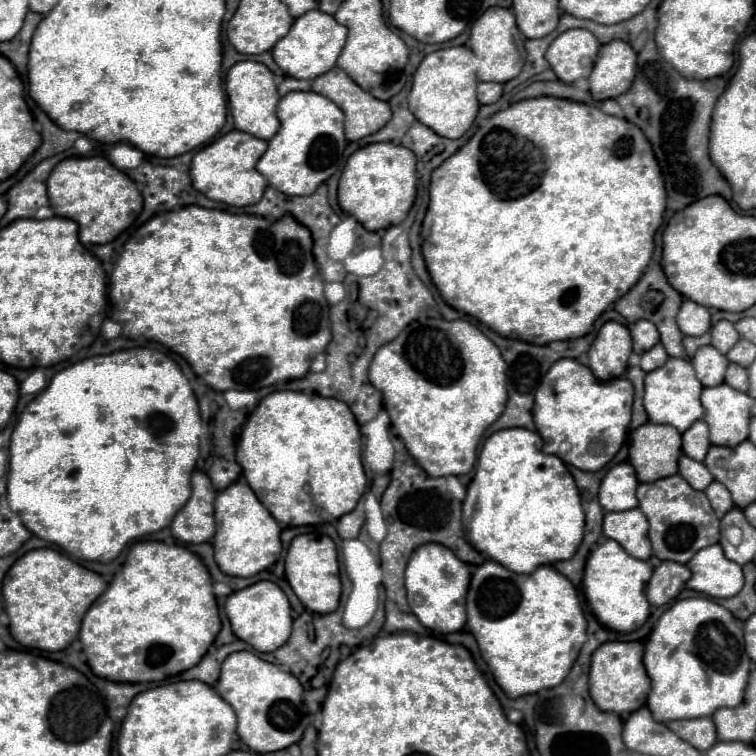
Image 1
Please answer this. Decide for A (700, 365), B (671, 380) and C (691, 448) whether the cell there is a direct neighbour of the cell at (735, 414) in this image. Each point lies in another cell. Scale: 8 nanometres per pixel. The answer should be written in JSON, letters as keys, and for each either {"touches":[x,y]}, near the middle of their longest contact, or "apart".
{"A":{"touches":[713,386]},"B":{"touches":[702,404]},"C":{"touches":[708,431]}}

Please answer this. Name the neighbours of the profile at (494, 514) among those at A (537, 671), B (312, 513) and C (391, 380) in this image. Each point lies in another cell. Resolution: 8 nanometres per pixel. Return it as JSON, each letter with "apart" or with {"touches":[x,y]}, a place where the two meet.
{"A":{"touches":[517,572]},"B":"apart","C":{"touches":[476,459]}}

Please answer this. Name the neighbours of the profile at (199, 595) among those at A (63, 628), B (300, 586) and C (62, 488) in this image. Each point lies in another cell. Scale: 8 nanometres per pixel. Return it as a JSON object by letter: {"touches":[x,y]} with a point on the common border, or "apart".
{"A":{"touches":[88,608]},"B":"apart","C":{"touches":[136,540]}}

